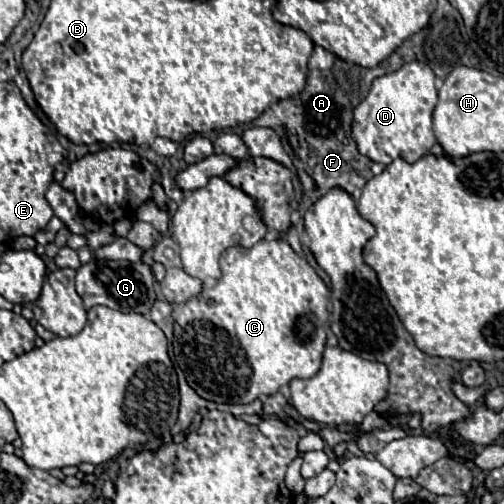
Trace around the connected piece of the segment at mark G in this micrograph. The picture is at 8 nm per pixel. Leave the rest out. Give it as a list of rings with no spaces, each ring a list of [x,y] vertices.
[[[91,259],[87,265],[77,269],[75,277],[77,293],[83,299],[85,309],[95,305],[105,305],[109,309],[117,309],[121,313],[139,313],[149,317],[149,311],[155,303],[155,277],[149,265],[143,261],[95,261]]]

